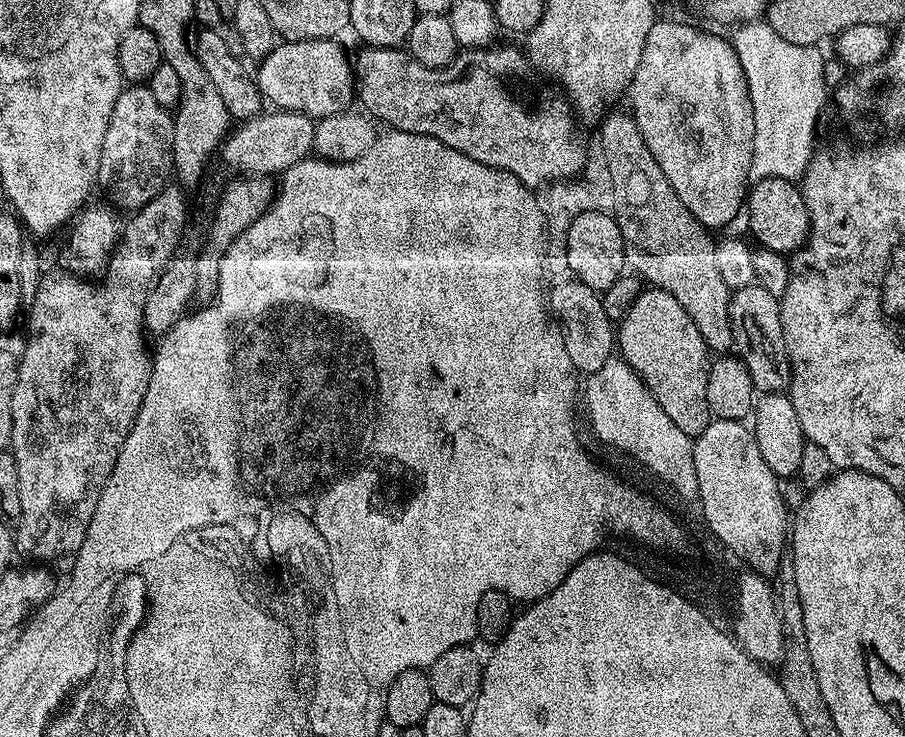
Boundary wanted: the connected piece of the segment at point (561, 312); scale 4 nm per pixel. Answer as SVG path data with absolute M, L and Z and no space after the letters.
M575 278L567 279L549 289L549 311L563 336L571 364L577 373L591 374L600 370L613 355L616 344L614 324L605 312L603 299L592 288Z

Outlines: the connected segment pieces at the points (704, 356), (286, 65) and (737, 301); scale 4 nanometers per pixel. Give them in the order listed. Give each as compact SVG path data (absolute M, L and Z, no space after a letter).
M649 287L630 306L618 324L618 352L654 394L658 406L666 410L670 422L682 430L682 434L698 437L714 417L706 402L706 382L710 349L702 338L698 326L678 306L676 299L661 288Z
M333 38L277 43L276 49L254 72L265 101L281 112L303 112L313 121L349 111L354 104L354 64L340 42Z
M760 282L739 286L731 293L728 302L728 323L732 329L732 342L735 355L750 370L752 383L760 392L774 392L783 389L785 377L780 377L780 364L776 352L781 351L780 307L777 297L771 296Z

